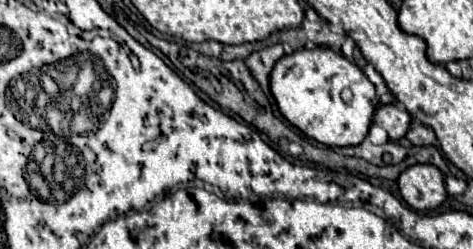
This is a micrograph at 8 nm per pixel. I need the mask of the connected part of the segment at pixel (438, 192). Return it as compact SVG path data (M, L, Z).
M412 165L400 173L398 187L402 199L416 211L436 209L446 199L444 175L434 165Z

